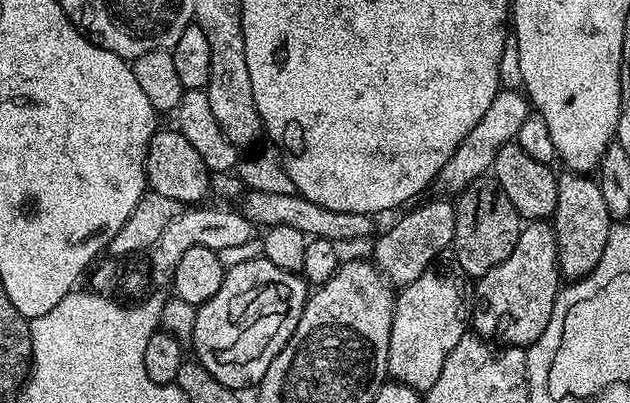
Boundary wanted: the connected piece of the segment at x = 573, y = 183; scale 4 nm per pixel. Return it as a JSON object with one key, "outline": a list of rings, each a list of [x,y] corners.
{"outline":[[[564,170],[557,175],[557,208],[554,213],[554,227],[558,246],[558,266],[561,277],[565,281],[580,280],[586,274],[590,274],[590,270],[594,270],[598,258],[602,258],[602,250],[606,250],[606,238],[610,238],[613,223],[610,210],[606,210],[606,202],[602,199],[600,185],[591,175],[581,174],[575,170]]]}

